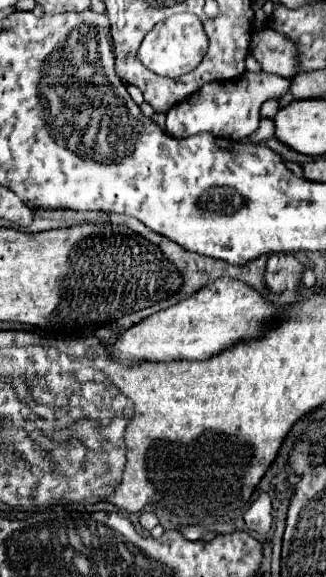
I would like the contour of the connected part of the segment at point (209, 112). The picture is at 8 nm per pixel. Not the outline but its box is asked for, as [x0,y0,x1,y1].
[167,73,291,139]

